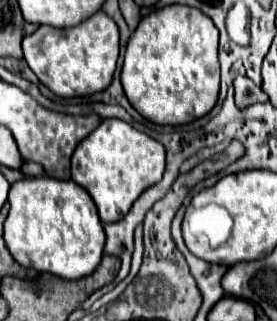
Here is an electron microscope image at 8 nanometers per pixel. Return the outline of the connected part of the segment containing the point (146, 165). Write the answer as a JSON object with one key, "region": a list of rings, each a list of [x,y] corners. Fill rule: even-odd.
{"region":[[[107,118],[93,134],[89,134],[75,150],[71,160],[71,178],[83,186],[93,198],[101,222],[121,220],[133,202],[153,184],[157,184],[165,170],[165,148],[161,142],[135,130],[131,124]]]}

